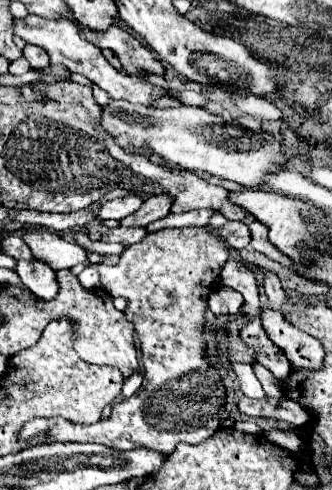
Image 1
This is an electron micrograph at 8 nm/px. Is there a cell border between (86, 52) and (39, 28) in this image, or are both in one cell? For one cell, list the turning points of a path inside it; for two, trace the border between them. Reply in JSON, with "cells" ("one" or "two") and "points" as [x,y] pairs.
{"cells":"one","points":[[61,44]]}

